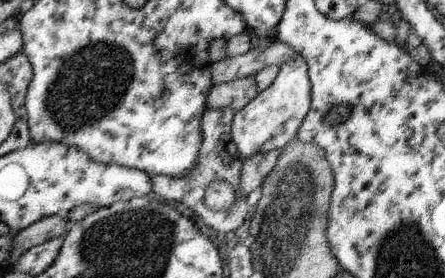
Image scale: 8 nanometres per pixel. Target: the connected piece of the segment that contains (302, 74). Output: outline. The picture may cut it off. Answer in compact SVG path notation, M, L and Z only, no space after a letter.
M297 54L297 58L283 62L273 84L233 116L231 137L242 159L275 148L283 149L288 143L293 142L310 113L312 95L313 86L310 82L310 66L307 65L307 60L301 54Z

